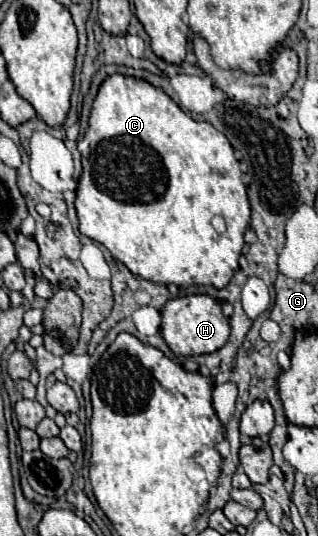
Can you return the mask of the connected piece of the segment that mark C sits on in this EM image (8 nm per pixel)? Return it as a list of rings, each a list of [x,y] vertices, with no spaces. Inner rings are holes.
[[[115,73],[109,79],[105,79],[103,85],[99,87],[99,93],[93,103],[91,117],[89,117],[89,129],[87,129],[83,141],[79,141],[77,149],[83,159],[83,175],[79,179],[77,199],[75,199],[81,235],[105,245],[117,261],[121,261],[133,275],[137,275],[141,279],[157,281],[161,285],[177,285],[177,287],[195,287],[195,285],[213,285],[215,289],[227,287],[227,283],[231,281],[233,273],[239,267],[239,257],[245,247],[243,235],[249,227],[251,209],[249,209],[247,189],[243,185],[243,173],[239,169],[239,161],[235,159],[233,147],[221,131],[217,131],[211,123],[191,119],[161,89],[157,89],[145,81],[137,81],[133,77],[123,77],[123,75]]]

